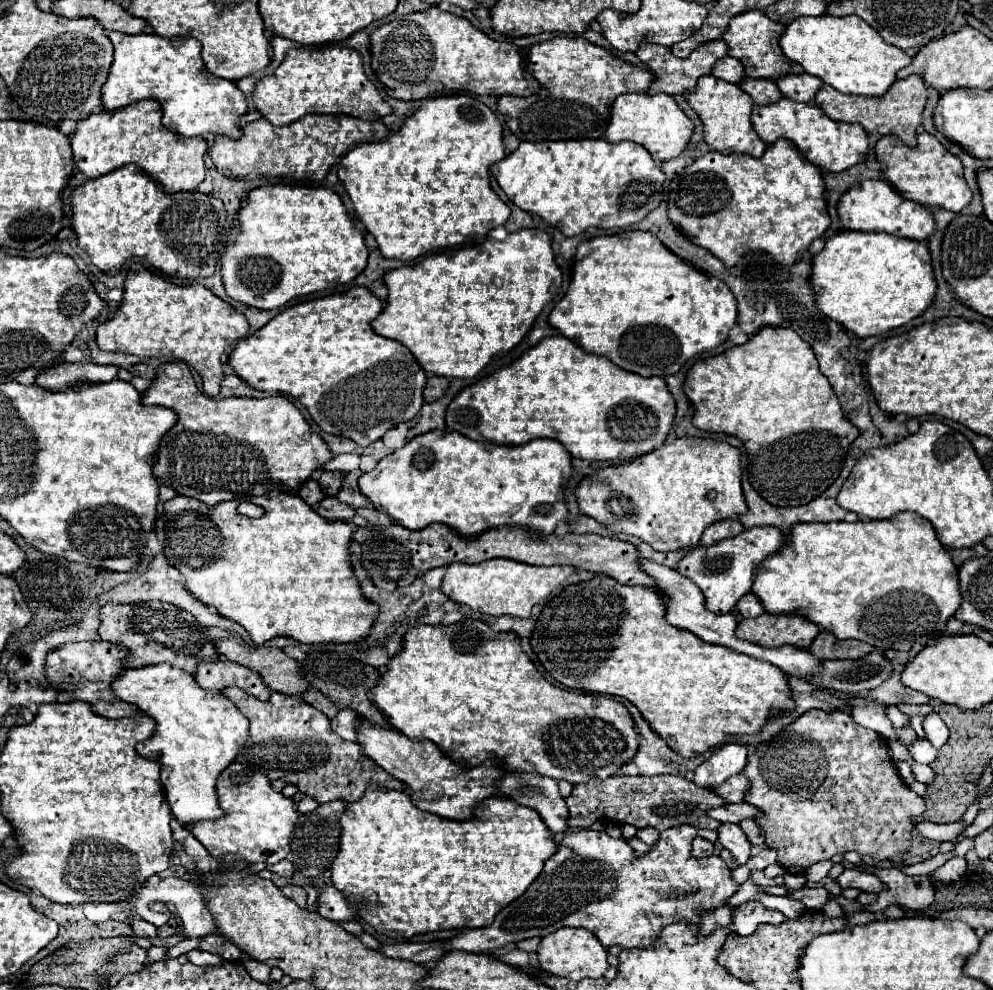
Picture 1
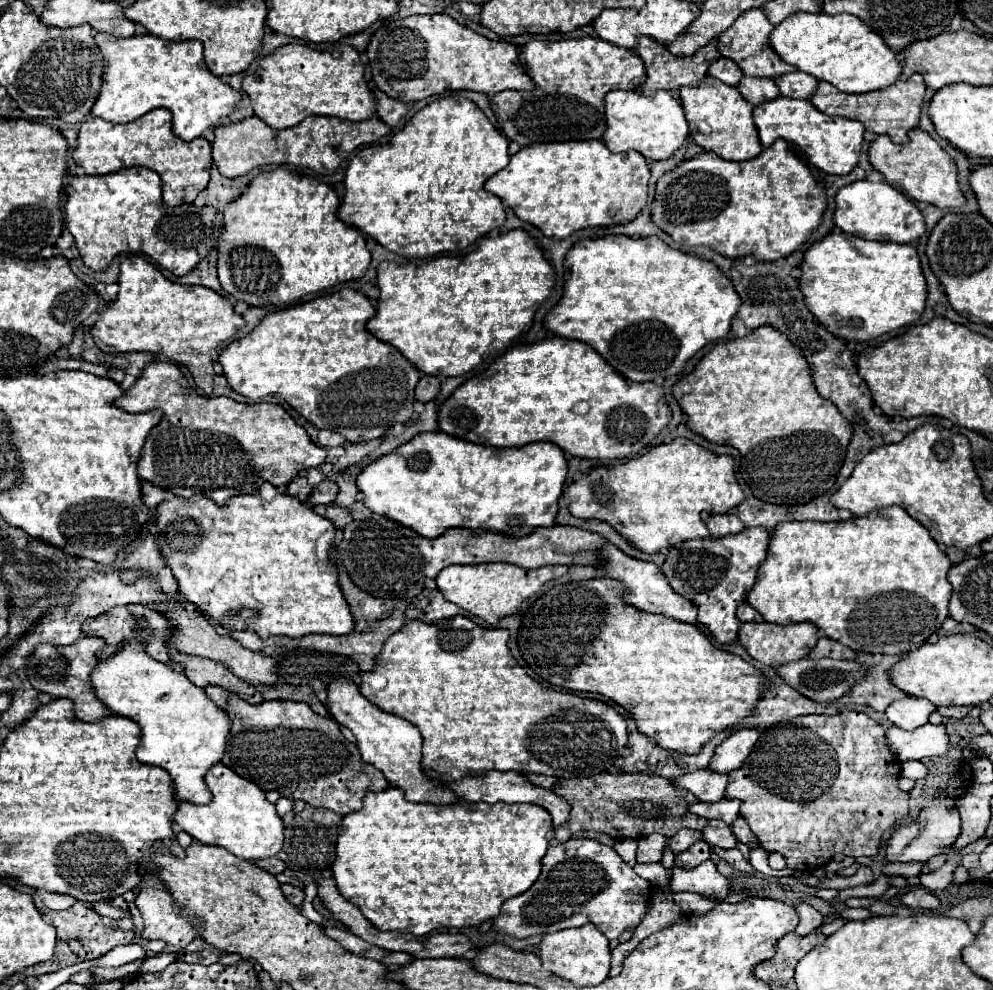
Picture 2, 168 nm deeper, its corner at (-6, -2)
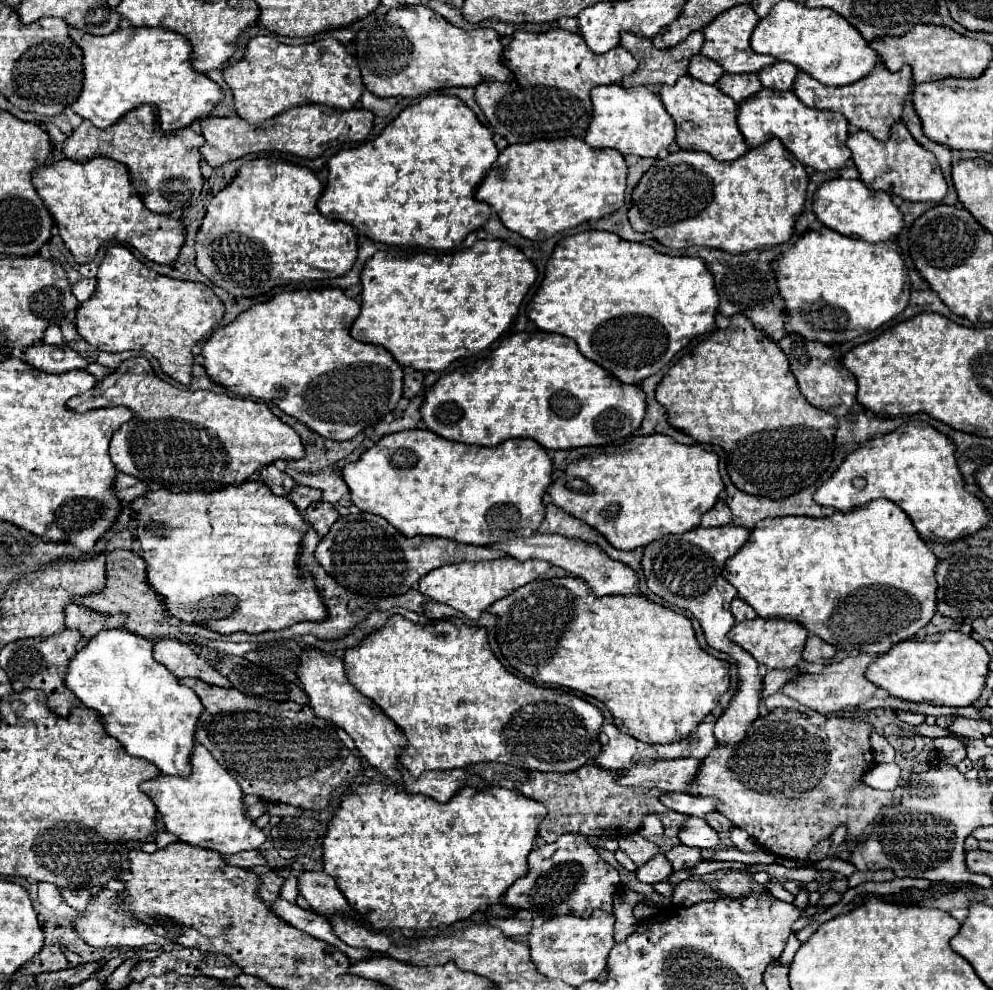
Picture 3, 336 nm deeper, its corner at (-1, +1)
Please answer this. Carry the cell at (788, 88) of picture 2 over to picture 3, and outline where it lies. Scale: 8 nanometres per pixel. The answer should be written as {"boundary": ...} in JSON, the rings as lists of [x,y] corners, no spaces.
{"boundary":[[[775,62],[773,66],[767,66],[759,72],[759,80],[765,88],[771,90],[793,90],[793,84],[797,80],[799,70],[787,62]]]}

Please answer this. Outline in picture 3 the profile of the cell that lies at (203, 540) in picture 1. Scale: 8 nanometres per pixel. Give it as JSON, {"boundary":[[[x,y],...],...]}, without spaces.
{"boundary":[[[247,480],[241,486],[227,486],[217,492],[187,492],[187,494],[173,494],[167,490],[147,492],[145,496],[137,498],[131,508],[137,512],[137,540],[143,550],[143,558],[147,562],[147,580],[149,584],[167,600],[167,610],[173,618],[195,622],[201,626],[207,626],[213,632],[219,634],[233,634],[233,632],[247,632],[247,634],[261,634],[267,630],[283,630],[297,622],[323,622],[327,620],[327,606],[323,604],[323,598],[319,596],[319,590],[315,586],[315,578],[307,568],[301,568],[297,558],[301,554],[301,544],[305,532],[311,528],[309,522],[301,516],[301,512],[291,504],[289,498],[275,496],[263,482]]]}

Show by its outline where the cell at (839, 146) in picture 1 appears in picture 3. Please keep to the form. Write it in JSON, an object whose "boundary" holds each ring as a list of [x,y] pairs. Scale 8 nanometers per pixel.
{"boundary":[[[759,90],[755,96],[745,100],[737,112],[737,124],[747,140],[749,148],[761,146],[773,136],[783,142],[783,146],[795,154],[795,158],[819,172],[839,170],[851,158],[851,150],[847,148],[849,138],[849,122],[843,114],[829,110],[815,110],[805,106],[793,92],[779,90]]]}

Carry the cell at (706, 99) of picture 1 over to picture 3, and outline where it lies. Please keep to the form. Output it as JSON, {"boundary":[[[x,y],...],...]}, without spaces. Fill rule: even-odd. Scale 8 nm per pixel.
{"boundary":[[[687,74],[687,76],[679,78],[675,82],[675,86],[663,86],[659,96],[661,96],[661,102],[667,108],[667,112],[671,112],[671,116],[675,118],[675,124],[677,124],[675,140],[683,150],[703,150],[703,152],[709,152],[719,162],[737,160],[739,156],[743,156],[749,150],[749,146],[745,144],[743,134],[737,126],[739,104],[735,104],[735,100],[731,100],[731,96],[723,94],[719,86],[699,82]],[[683,120],[691,120],[695,124],[693,134],[685,134],[681,130]]]}

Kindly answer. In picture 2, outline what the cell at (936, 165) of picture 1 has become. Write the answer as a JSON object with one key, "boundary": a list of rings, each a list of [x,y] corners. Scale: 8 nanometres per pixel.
{"boundary":[[[914,127],[910,133],[910,143],[894,145],[886,135],[880,135],[868,147],[868,161],[872,167],[882,173],[884,181],[902,191],[912,201],[924,201],[940,209],[956,209],[964,205],[962,191],[958,187],[958,169],[954,159],[920,127]]]}

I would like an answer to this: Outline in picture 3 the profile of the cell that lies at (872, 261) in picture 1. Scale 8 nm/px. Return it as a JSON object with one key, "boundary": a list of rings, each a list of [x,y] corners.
{"boundary":[[[829,228],[805,232],[787,252],[781,254],[775,264],[775,276],[779,292],[787,304],[787,332],[797,332],[809,340],[819,340],[823,344],[847,342],[861,334],[877,330],[881,324],[901,314],[907,308],[911,296],[907,268],[895,242],[887,240],[869,244],[859,238],[847,238]]]}

